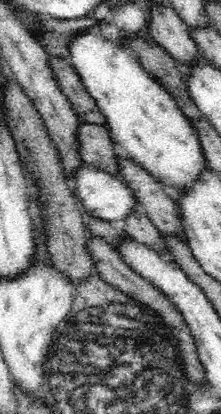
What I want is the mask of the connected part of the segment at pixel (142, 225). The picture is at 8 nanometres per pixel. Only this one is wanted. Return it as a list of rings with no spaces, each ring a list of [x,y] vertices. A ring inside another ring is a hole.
[[[143,211],[131,214],[122,225],[128,235],[135,241],[155,250],[164,260],[174,264],[172,253],[162,231],[159,231]]]

